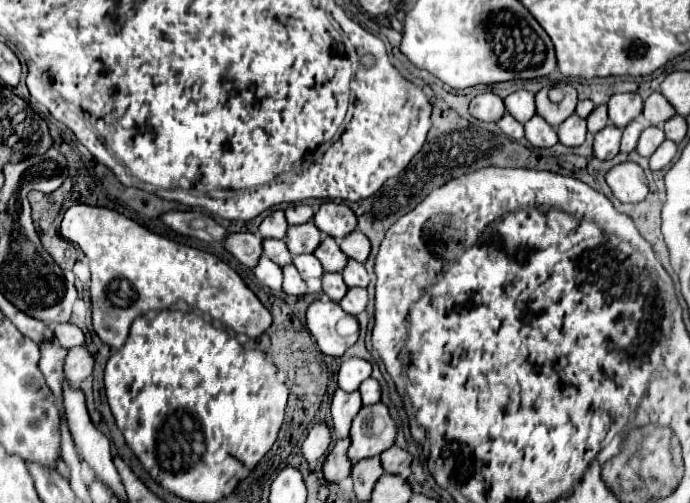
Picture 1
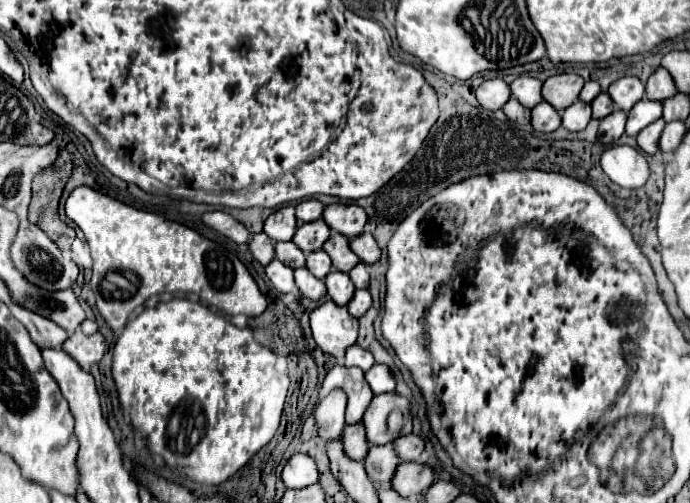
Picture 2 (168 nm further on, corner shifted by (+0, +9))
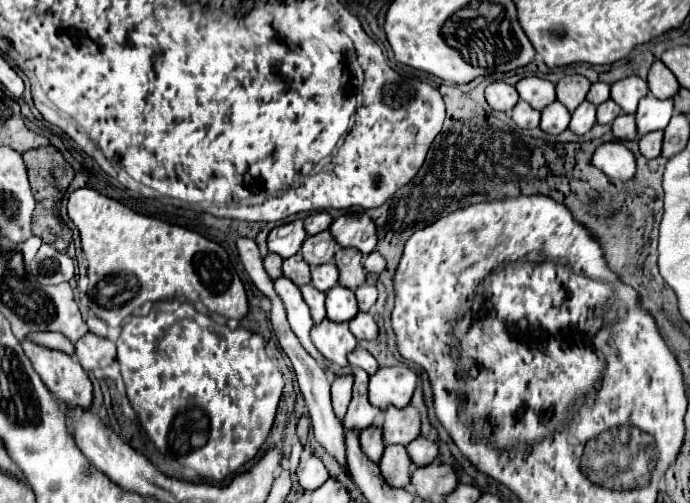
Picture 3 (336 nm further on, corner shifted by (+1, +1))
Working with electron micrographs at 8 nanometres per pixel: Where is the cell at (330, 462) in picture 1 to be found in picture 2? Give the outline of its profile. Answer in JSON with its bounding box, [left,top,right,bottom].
[343,423,369,461]

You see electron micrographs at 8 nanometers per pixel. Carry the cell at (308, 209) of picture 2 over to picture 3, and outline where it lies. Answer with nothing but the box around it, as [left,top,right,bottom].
[304,213,332,235]

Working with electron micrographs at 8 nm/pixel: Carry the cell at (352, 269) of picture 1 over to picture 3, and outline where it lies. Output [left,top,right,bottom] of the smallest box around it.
[354,285,378,311]

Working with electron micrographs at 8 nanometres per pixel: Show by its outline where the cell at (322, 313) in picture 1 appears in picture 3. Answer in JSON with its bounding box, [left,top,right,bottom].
[312,317,356,367]

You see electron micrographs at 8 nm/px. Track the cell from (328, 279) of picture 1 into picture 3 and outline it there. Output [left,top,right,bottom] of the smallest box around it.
[326,285,358,321]

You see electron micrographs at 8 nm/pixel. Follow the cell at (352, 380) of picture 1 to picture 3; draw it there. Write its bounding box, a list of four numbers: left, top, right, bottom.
[348,347,378,375]

